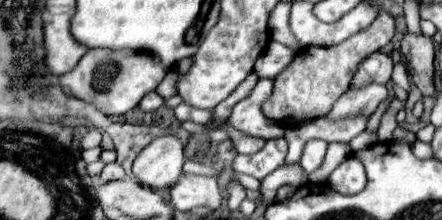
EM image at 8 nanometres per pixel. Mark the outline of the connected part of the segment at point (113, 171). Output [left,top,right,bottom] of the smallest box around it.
[99,161,127,183]

